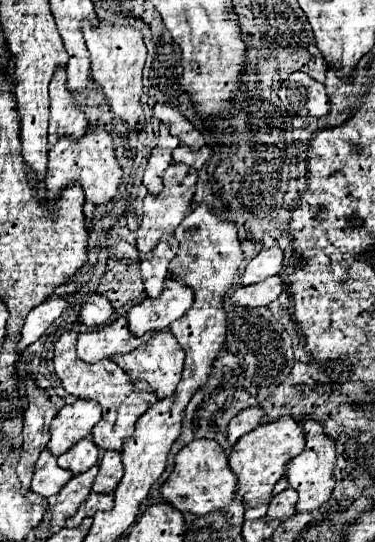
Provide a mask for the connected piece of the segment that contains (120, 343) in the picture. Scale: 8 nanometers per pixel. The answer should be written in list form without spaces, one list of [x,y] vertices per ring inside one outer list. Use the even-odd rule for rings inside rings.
[[[120,317],[106,327],[92,329],[88,333],[78,333],[76,351],[82,361],[96,363],[116,353],[130,353],[150,337],[150,333],[146,333],[144,337],[134,337],[132,333],[128,333],[128,319]]]

